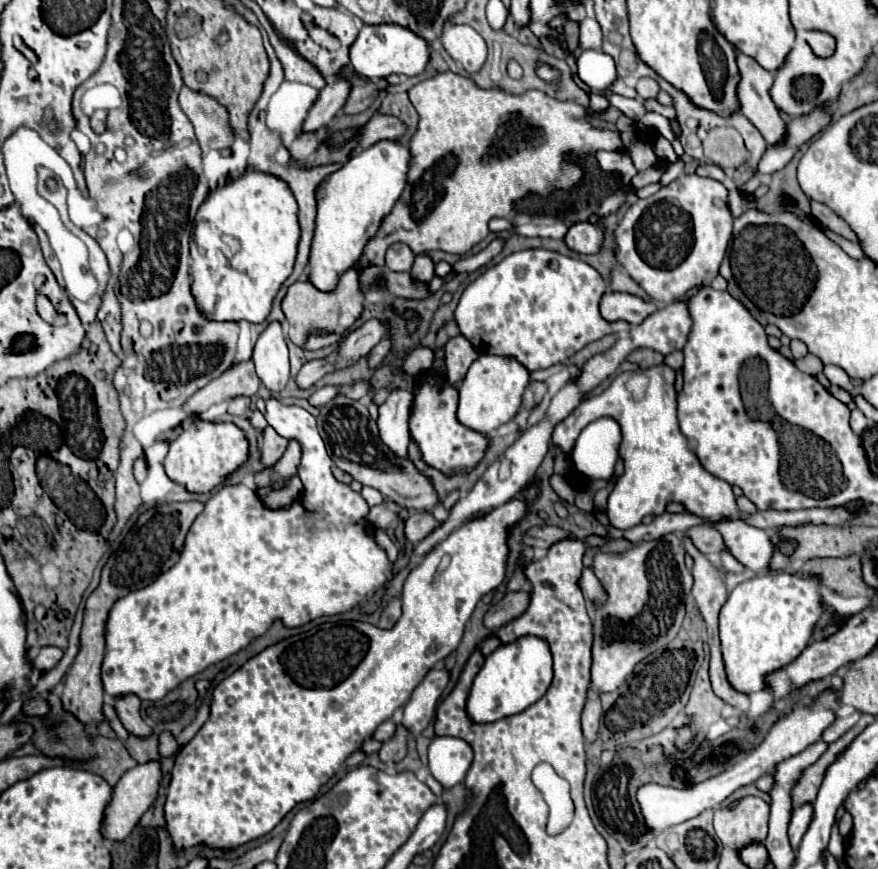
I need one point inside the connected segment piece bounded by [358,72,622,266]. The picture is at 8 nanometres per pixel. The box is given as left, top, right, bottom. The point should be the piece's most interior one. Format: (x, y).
(477, 150)

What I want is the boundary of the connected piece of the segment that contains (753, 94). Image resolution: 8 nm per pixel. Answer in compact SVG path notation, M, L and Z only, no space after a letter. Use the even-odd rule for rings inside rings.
M736 52L736 62L740 70L738 82L738 104L740 112L760 130L764 140L772 146L784 138L784 120L778 114L770 98L770 86L774 84L774 74L766 72L754 58Z

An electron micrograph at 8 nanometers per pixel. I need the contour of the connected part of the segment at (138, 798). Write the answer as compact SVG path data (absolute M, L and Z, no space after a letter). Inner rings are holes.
M148 760L146 764L138 764L132 770L128 770L120 782L114 786L112 802L106 808L106 820L104 820L104 836L108 840L124 840L140 816L150 808L150 804L156 800L158 788L162 784L162 762L160 760Z

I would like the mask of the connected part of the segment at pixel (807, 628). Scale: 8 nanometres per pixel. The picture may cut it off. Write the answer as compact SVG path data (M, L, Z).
M768 572L738 584L720 612L720 642L726 674L738 690L762 688L768 672L792 662L808 644L822 618L818 576Z

